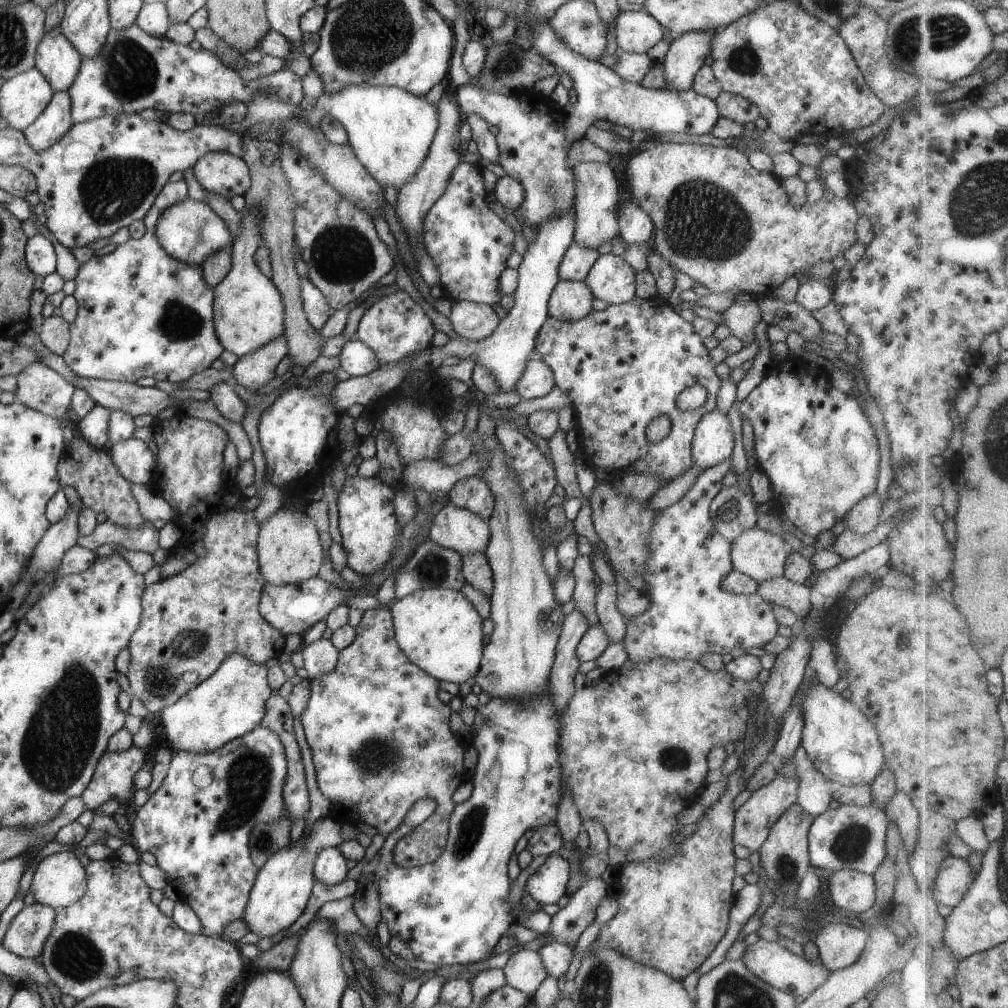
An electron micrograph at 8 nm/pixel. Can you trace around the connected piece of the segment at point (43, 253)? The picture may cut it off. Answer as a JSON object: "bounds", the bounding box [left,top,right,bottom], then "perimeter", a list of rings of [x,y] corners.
{"bounds":[25,233,56,277],"perimeter":[[[36,233],[27,241],[25,248],[26,266],[30,272],[45,277],[56,270],[56,257],[51,242]]]}

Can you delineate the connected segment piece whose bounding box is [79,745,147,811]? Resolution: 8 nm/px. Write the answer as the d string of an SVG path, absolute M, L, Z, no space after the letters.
M133 745L125 752L105 752L97 762L90 782L79 796L83 806L93 811L111 798L117 798L120 805L129 805L132 777L145 763L146 753L146 750Z

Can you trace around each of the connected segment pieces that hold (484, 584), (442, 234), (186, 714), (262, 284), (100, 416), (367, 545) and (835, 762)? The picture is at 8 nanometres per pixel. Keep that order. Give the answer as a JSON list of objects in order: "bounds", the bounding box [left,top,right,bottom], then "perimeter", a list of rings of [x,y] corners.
[{"bounds":[459,552,493,596],"perimeter":[[[463,552],[459,556],[464,581],[477,592],[490,596],[493,587],[492,571],[485,552]]]},{"bounds":[423,162,514,306],"perimeter":[[[460,162],[453,168],[443,194],[439,196],[427,214],[423,216],[423,243],[427,255],[439,274],[439,285],[443,298],[450,302],[473,302],[491,306],[499,303],[497,278],[505,270],[505,259],[511,254],[514,232],[500,220],[485,204],[486,192],[483,186],[481,167],[469,162]]]},{"bounds":[155,654,273,754],"perimeter":[[[229,654],[211,676],[183,694],[174,704],[163,708],[155,715],[159,743],[169,748],[172,753],[207,754],[231,740],[255,730],[260,726],[261,718],[265,716],[267,698],[273,693],[267,685],[266,670],[264,664],[249,662],[243,654]]]},{"bounds":[213,206,283,356],"perimeter":[[[245,206],[239,212],[241,234],[232,239],[231,267],[225,277],[213,288],[213,327],[215,337],[223,350],[237,356],[245,356],[253,350],[259,350],[267,342],[273,342],[277,336],[283,336],[283,302],[275,286],[257,269],[253,254],[260,245],[259,214],[257,208]]]},{"bounds":[74,405,109,448],"perimeter":[[[96,405],[87,416],[74,422],[75,433],[93,448],[108,447],[107,418],[109,409]]]},{"bounds":[337,475,399,576],"perimeter":[[[355,475],[343,480],[337,498],[339,535],[341,547],[345,552],[346,566],[358,576],[381,570],[397,546],[399,525],[393,516],[391,504],[395,492],[396,490],[391,490],[389,486],[381,486],[376,475],[371,478],[359,478]]]},{"bounds":[792,681,886,786],"perimeter":[[[802,681],[795,690],[792,704],[797,702],[803,710],[799,745],[805,750],[813,768],[836,786],[870,785],[886,765],[873,724],[850,701],[817,682],[809,684]]]}]

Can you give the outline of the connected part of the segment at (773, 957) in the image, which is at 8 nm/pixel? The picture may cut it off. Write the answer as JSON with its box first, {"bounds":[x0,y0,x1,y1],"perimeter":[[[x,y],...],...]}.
{"bounds":[740,939,830,999],"perimeter":[[[761,939],[757,940],[755,944],[747,946],[745,954],[741,956],[740,960],[759,980],[777,990],[793,994],[797,999],[805,998],[809,992],[813,992],[821,982],[825,982],[825,978],[830,974],[819,962],[808,962],[791,954],[777,942],[771,943]]]}

